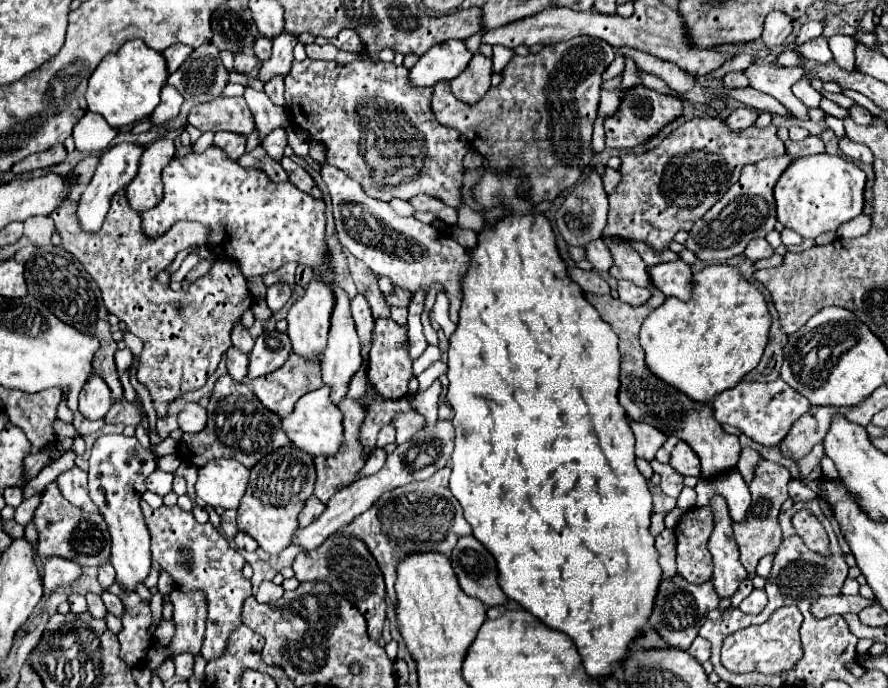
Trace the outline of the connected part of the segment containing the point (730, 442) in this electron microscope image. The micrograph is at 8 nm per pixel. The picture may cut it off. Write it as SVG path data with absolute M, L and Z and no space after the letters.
M652 291L652 297L640 305L640 307L632 307L628 303L622 303L620 299L612 299L610 295L586 295L586 299L596 307L596 311L600 313L600 317L612 325L614 333L620 339L620 353L622 353L622 367L620 367L620 405L626 409L626 415L632 417L634 421L644 421L650 423L654 427L658 427L660 431L664 431L666 435L676 435L678 439L686 441L694 453L700 457L702 463L702 479L714 479L716 475L724 475L724 471L732 471L736 469L736 463L740 459L740 443L736 435L726 433L720 423L714 419L714 411L708 405L696 403L692 399L688 399L684 393L676 391L674 387L662 383L660 379L656 379L652 373L648 373L646 365L644 365L644 351L640 347L640 327L644 323L644 319L666 299L666 295L662 291Z

